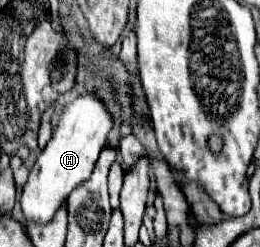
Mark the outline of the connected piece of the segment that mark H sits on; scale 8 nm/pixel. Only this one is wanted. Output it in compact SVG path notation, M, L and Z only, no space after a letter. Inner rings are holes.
M85 94L63 106L61 120L53 132L53 138L35 160L35 166L29 172L29 180L21 192L21 210L25 222L35 222L41 226L49 224L57 210L67 202L69 194L79 184L89 180L89 174L93 172L93 166L105 148L111 124L113 120L105 106L91 94Z

